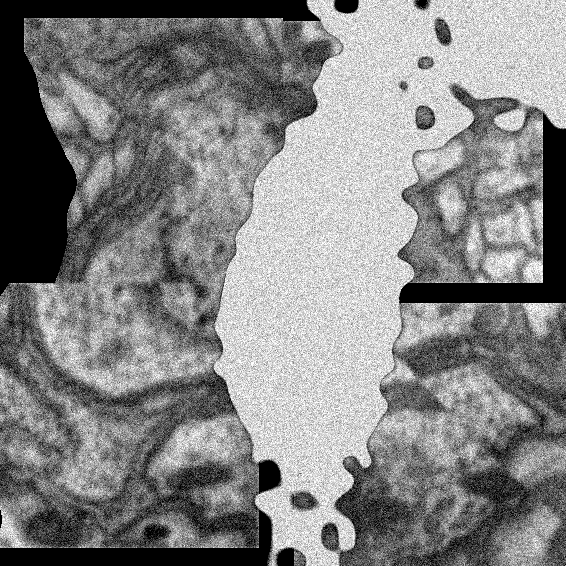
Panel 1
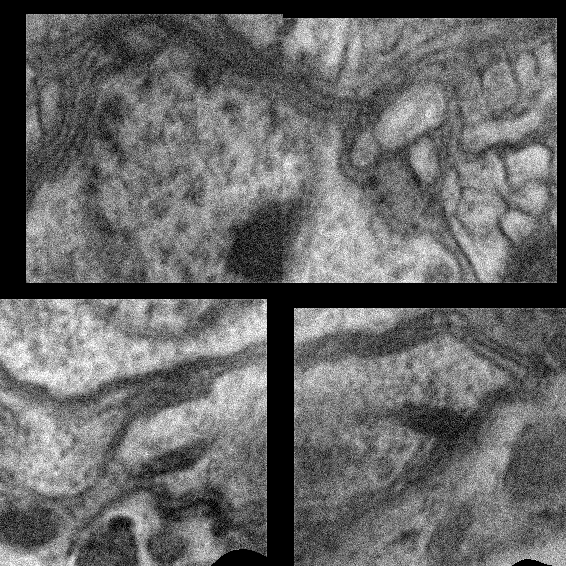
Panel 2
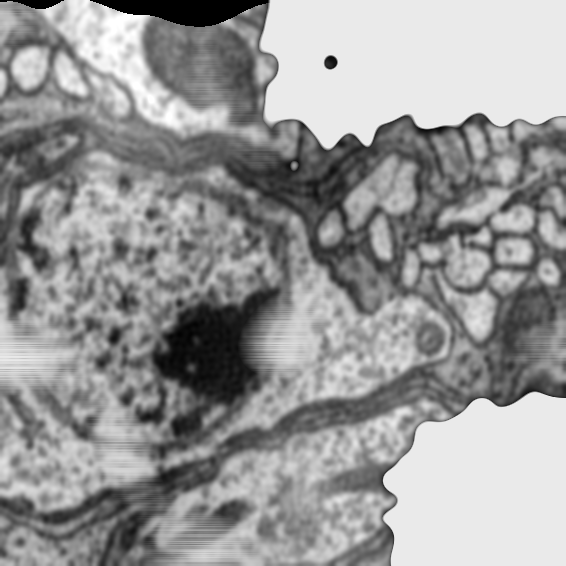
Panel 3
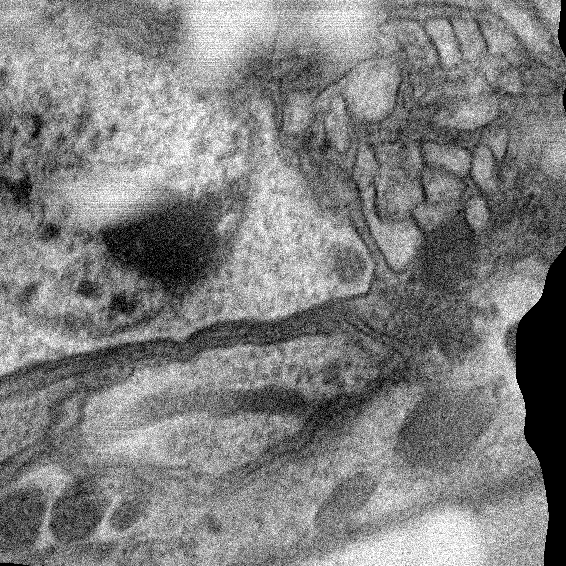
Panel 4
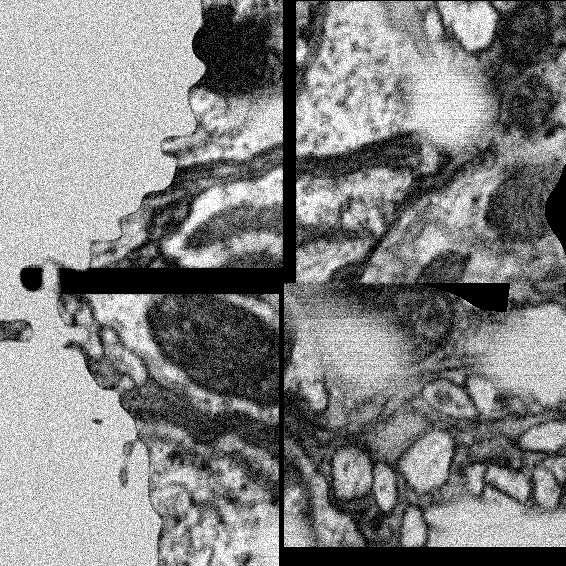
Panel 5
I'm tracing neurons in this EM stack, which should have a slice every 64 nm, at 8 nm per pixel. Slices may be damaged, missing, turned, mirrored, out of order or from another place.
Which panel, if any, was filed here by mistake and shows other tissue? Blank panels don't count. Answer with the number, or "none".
none

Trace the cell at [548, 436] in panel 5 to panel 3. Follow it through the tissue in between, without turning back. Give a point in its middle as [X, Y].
[484, 202]

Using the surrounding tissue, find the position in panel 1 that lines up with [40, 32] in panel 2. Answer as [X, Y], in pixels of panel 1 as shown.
[88, 39]

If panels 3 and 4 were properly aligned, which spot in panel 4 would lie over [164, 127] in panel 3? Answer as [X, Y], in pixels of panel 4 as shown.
[143, 7]

